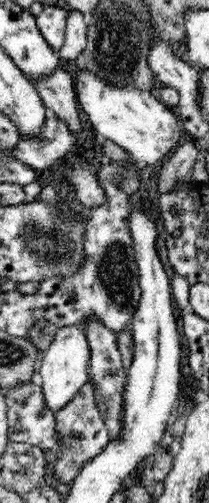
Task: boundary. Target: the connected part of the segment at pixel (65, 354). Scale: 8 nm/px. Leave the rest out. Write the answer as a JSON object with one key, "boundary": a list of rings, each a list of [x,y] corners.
{"boundary":[[[79,324],[63,326],[56,331],[49,349],[43,351],[38,368],[38,380],[43,387],[45,406],[57,413],[71,402],[75,393],[91,381],[90,347],[83,327]]]}

